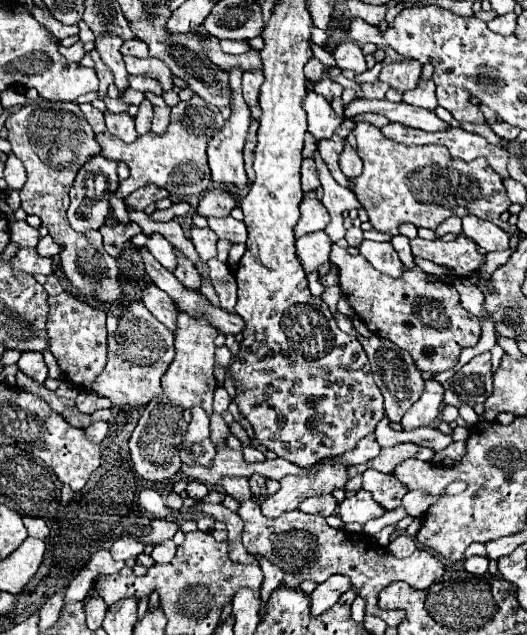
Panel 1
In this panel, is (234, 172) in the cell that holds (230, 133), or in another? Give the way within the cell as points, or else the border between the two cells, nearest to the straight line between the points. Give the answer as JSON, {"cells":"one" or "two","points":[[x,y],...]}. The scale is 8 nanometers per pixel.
{"cells":"one","points":[[231,154]]}

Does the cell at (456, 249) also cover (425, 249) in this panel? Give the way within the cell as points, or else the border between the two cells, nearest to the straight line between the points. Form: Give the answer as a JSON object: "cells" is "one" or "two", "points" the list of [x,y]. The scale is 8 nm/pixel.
{"cells":"one","points":[[433,248]]}

